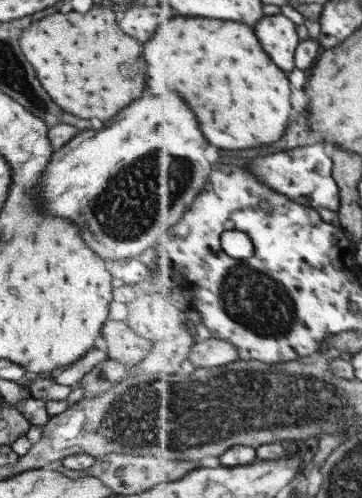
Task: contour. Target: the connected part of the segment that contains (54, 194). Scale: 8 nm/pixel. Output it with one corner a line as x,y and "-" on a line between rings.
161,93
157,97
141,95
139,99
133,99
129,105
125,105
111,121
105,123
105,127
101,127
97,131
93,129
79,131
63,147
51,153
42,175
38,178
39,184
33,186
32,195
38,202
38,207
42,208
42,213
45,216
63,217
63,219
69,219
71,223
75,223
79,227
79,237
85,241
87,247
91,248
91,251
94,251
107,264
117,260
127,261
131,257
139,257
147,249
152,249
153,245
161,237
161,233
167,233
167,238
169,239
171,227
177,225
183,219
183,215
190,210
196,199
201,198
202,189
207,185
211,173
215,170
213,163
209,163
205,159
205,149
207,147
209,147
209,141
201,133
197,117
193,115
193,111
187,107
187,103
177,93
169,93
169,95

